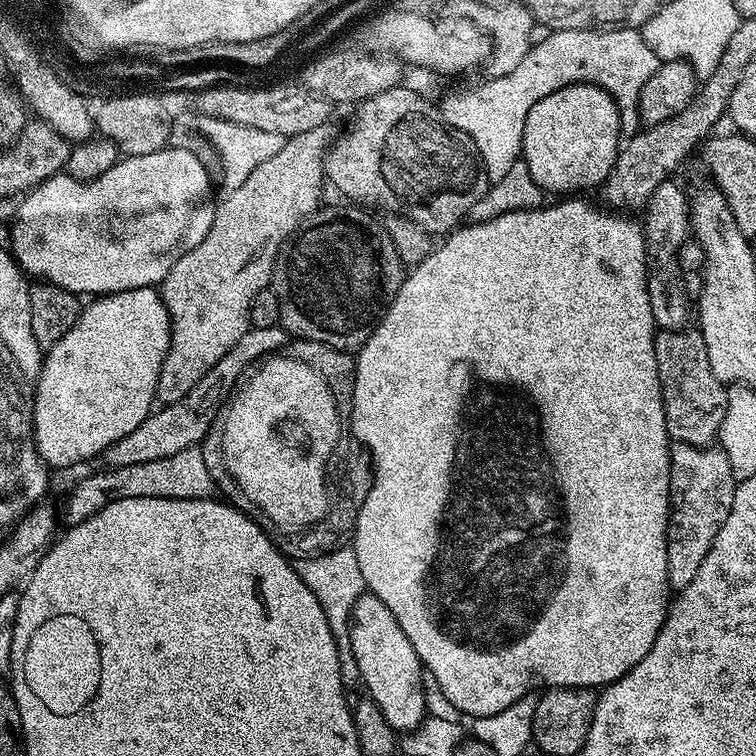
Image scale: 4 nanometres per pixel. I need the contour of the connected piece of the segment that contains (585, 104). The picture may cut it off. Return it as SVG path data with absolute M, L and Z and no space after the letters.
M571 84L562 90L554 90L554 94L546 94L546 98L542 98L538 102L534 102L534 106L530 106L530 114L526 114L526 122L524 123L524 147L522 149L522 160L528 164L530 177L542 188L545 193L560 192L556 194L584 194L587 188L599 189L603 185L605 178L610 174L610 170L616 161L616 155L620 153L622 147L622 133L620 131L620 111L616 105L616 100L610 98L610 94L606 94L606 90L602 90L593 84Z

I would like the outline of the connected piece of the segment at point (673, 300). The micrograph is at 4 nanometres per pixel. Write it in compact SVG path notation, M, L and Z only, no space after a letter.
M669 178L654 190L648 199L647 208L642 212L644 230L644 250L648 254L648 293L650 294L650 310L656 319L657 329L679 332L687 329L688 307L690 301L686 294L686 282L680 277L680 267L676 261L682 242L689 239L690 221L688 219L689 197Z

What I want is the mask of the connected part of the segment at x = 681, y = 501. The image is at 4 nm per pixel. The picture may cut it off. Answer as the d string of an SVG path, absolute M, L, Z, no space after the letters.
M672 444L672 461L670 462L670 515L668 518L668 567L669 589L679 590L690 586L694 574L702 567L702 562L714 542L718 538L718 530L722 530L722 522L726 522L726 514L730 514L730 506L734 502L734 494L738 481L731 472L727 454L716 446L699 448L689 444Z

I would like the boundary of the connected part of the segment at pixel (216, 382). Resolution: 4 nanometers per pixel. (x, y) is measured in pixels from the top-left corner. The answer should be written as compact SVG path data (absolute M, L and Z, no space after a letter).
M279 324L261 328L249 326L246 334L242 334L242 338L238 338L235 346L226 350L226 354L222 354L218 362L214 362L214 366L205 374L202 382L198 382L198 386L194 386L194 390L190 390L186 398L157 407L142 421L138 430L130 430L130 434L126 434L126 438L118 438L114 446L106 446L102 454L103 467L111 470L122 466L138 466L138 462L154 462L156 458L170 458L170 454L178 454L178 450L197 447L204 437L213 431L215 424L212 423L215 422L216 415L218 417L221 415L222 409L237 391L241 383L240 375L248 367L251 369L257 362L279 353L289 340L288 333Z

